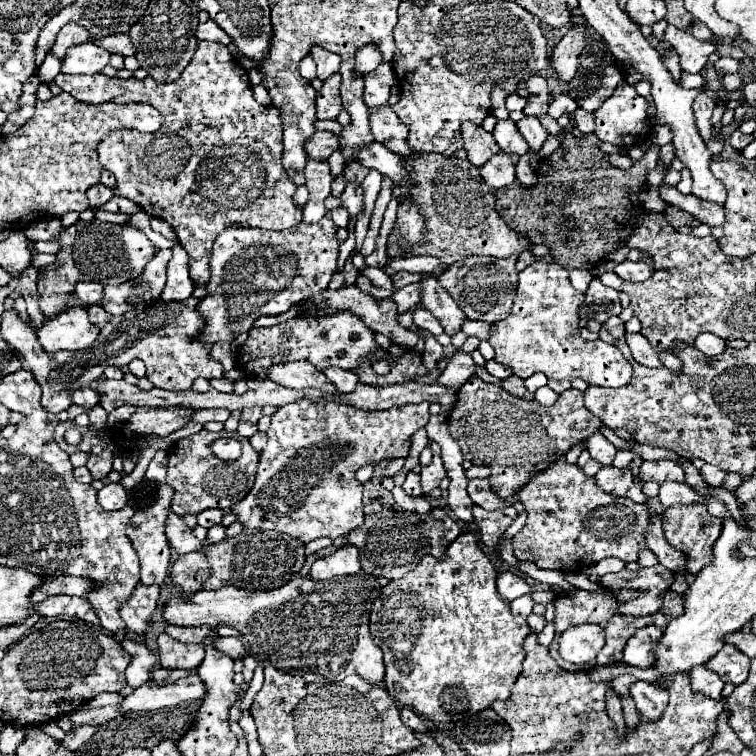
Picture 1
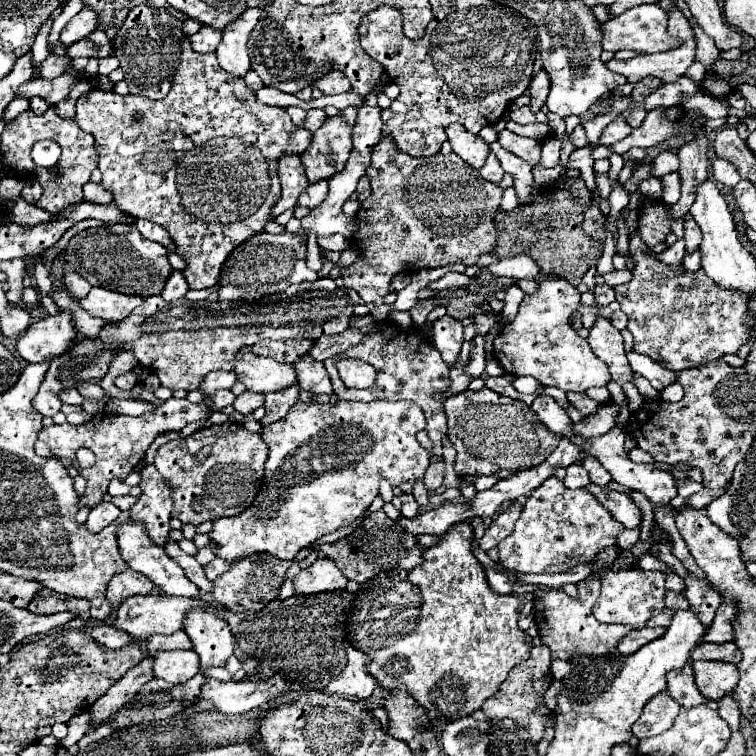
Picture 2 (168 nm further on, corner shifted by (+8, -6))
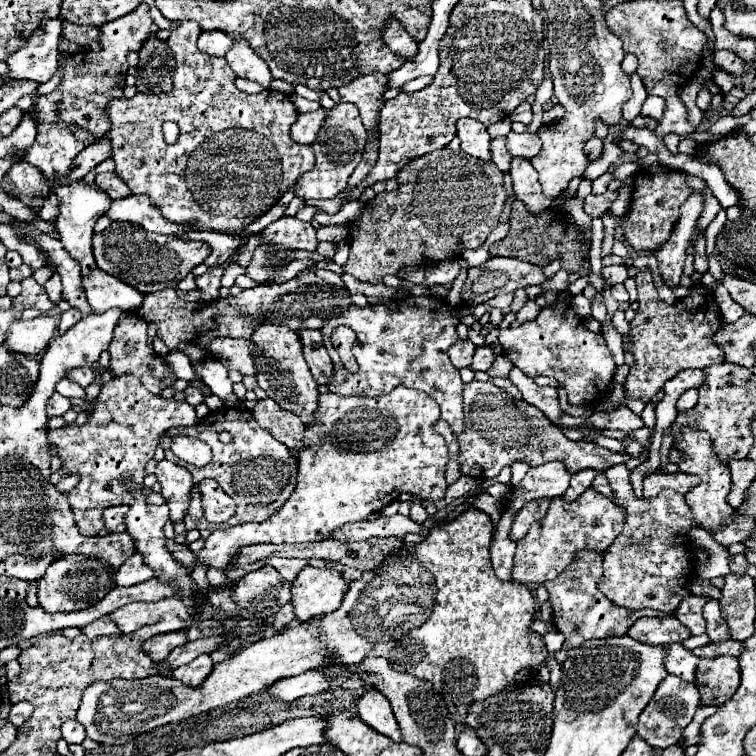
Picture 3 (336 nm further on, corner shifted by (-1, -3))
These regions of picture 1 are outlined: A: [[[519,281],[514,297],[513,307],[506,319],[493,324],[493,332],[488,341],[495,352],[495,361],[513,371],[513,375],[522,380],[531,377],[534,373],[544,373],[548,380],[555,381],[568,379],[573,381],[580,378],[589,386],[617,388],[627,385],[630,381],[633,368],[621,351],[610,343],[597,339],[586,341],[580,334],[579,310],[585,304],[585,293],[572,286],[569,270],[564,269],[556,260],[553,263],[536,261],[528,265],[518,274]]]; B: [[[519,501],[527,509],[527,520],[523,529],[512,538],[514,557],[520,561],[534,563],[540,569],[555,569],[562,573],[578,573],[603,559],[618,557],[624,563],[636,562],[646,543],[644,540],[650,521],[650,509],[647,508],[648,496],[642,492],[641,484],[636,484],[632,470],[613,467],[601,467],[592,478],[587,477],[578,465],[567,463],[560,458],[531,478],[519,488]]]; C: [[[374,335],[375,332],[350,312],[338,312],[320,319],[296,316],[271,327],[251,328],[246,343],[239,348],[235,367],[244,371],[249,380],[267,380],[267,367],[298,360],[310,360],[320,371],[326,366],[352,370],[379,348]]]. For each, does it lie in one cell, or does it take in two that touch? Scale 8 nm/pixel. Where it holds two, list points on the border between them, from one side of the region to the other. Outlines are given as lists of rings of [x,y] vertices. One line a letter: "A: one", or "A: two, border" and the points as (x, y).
A: one
B: two, border (593, 477), (596, 484), (605, 492), (618, 497), (624, 496), (634, 502), (646, 505)
C: one

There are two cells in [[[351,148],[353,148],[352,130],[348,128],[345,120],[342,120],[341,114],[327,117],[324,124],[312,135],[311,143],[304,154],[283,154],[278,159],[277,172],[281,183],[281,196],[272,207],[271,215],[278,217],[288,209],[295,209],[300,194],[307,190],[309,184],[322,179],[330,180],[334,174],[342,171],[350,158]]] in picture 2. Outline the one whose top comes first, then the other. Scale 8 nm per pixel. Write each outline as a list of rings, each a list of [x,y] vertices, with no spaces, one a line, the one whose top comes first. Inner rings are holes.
[[[341,114],[327,117],[312,135],[309,147],[301,154],[305,177],[309,184],[330,180],[346,166],[353,148],[352,130]]]
[[[283,154],[278,159],[277,172],[281,183],[281,196],[272,207],[271,215],[275,217],[288,209],[295,209],[300,194],[309,187],[301,154]]]

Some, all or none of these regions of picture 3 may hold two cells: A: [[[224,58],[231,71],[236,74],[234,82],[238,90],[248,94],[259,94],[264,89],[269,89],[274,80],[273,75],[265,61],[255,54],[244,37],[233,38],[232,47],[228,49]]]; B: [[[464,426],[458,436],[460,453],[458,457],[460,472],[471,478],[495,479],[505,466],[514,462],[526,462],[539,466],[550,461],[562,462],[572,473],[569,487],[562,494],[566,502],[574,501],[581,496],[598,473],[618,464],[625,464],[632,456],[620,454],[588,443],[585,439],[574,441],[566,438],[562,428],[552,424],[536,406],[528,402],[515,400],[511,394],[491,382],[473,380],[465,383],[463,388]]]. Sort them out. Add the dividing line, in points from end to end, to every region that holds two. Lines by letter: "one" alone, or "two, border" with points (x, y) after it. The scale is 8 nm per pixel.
A: two, border (236, 76), (256, 81), (265, 88)
B: two, border (597, 473), (592, 468), (586, 468), (580, 469), (572, 475)

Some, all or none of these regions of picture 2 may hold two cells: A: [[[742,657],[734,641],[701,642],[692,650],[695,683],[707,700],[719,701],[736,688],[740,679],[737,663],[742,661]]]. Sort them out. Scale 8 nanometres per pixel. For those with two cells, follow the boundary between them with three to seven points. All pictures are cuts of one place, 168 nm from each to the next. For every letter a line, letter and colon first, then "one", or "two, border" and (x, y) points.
A: two, border (692, 661), (694, 659), (724, 660), (736, 665)

